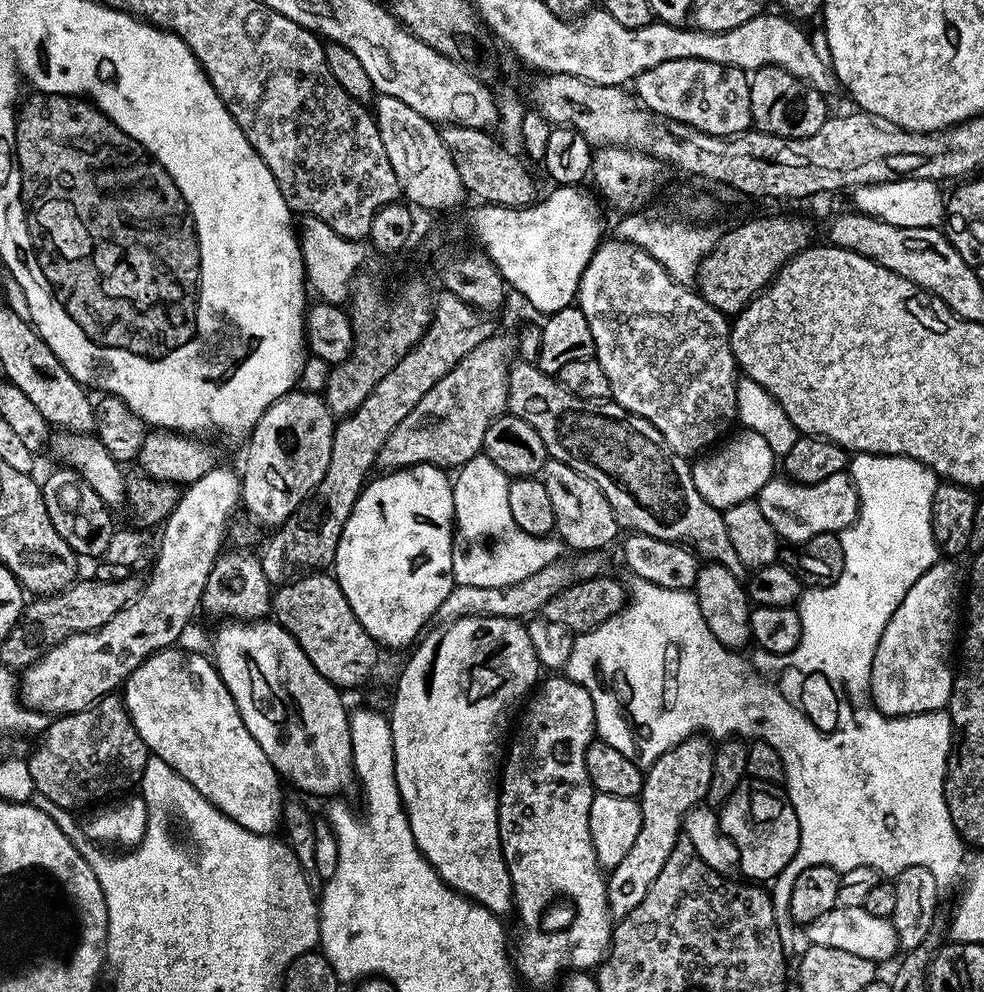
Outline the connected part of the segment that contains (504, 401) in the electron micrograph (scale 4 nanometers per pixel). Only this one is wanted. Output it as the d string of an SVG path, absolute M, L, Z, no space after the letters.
M494 334L486 342L474 346L414 410L394 427L390 438L386 438L386 444L382 446L378 464L381 469L395 470L397 468L412 468L416 464L432 464L435 468L445 470L459 469L470 458L481 455L486 438L486 430L498 417L508 412L508 369L514 360L514 340L510 336Z

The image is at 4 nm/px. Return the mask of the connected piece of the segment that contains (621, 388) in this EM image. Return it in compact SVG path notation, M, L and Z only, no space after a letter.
M623 238L615 239L601 243L580 279L578 306L586 314L586 322L590 322L590 334L594 334L594 358L610 378L615 403L646 418L679 456L695 457L738 420L738 369L732 353L729 317L710 306L699 291L679 284L649 252Z

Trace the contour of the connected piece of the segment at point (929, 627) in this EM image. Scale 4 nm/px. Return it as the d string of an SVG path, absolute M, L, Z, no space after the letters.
M944 558L930 566L894 610L874 650L870 670L872 703L884 716L917 716L947 709L954 679L954 653L962 624L960 568Z

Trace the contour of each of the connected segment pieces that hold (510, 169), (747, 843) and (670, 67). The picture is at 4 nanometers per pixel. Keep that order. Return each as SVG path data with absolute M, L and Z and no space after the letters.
M445 125L441 136L467 193L473 193L483 203L502 205L503 208L525 208L535 203L538 193L531 174L518 160L520 158L506 150L493 133L487 129Z
M751 778L744 781L730 794L730 798L719 809L719 830L740 855L738 868L752 882L775 881L776 876L794 858L800 841L800 823L794 806L788 801L785 789L779 784L758 782Z
M678 58L638 74L634 92L639 103L658 116L677 120L711 136L737 136L753 127L749 79L743 68L698 58Z

